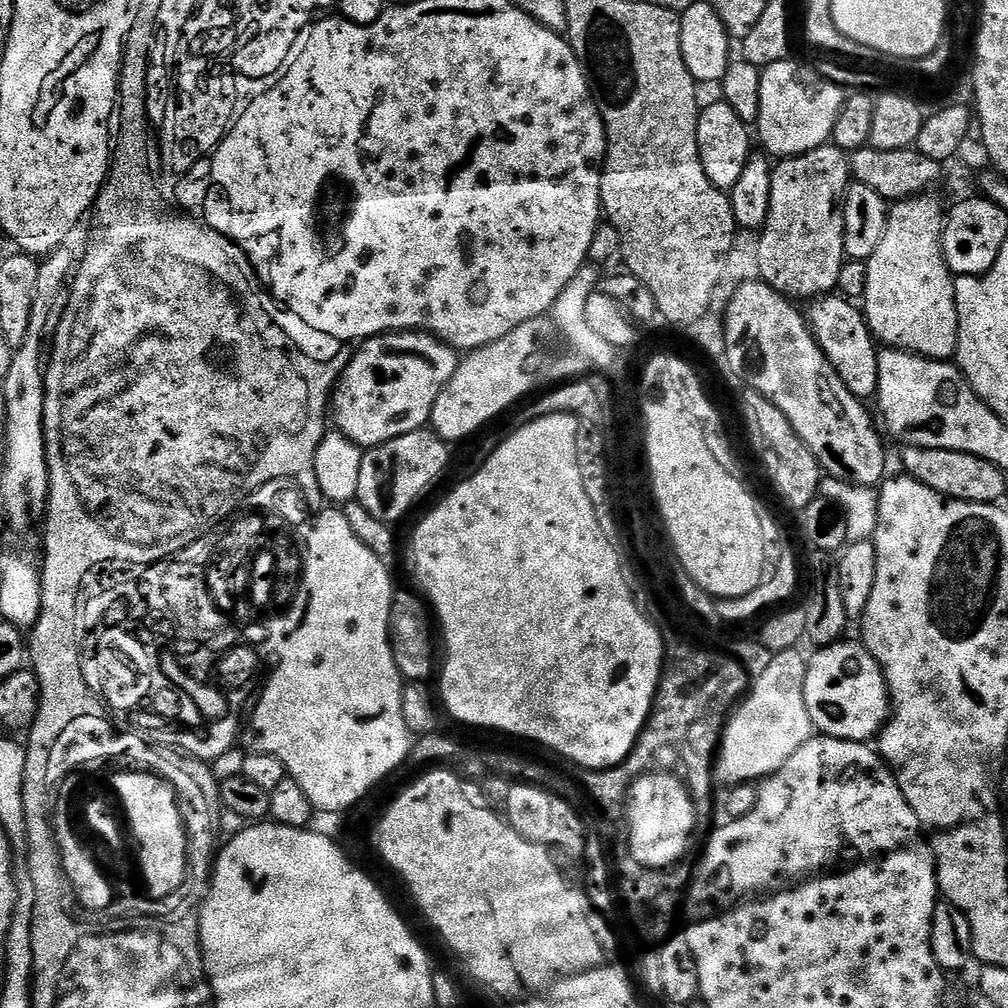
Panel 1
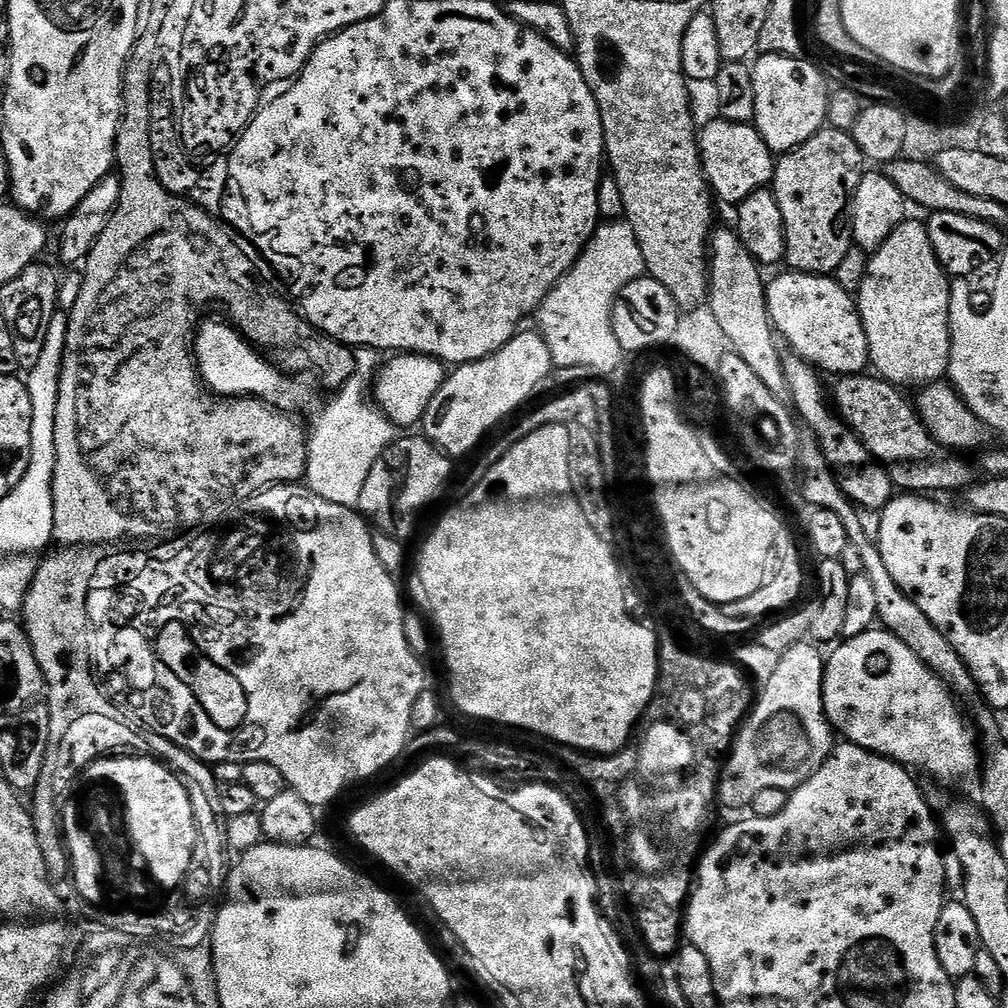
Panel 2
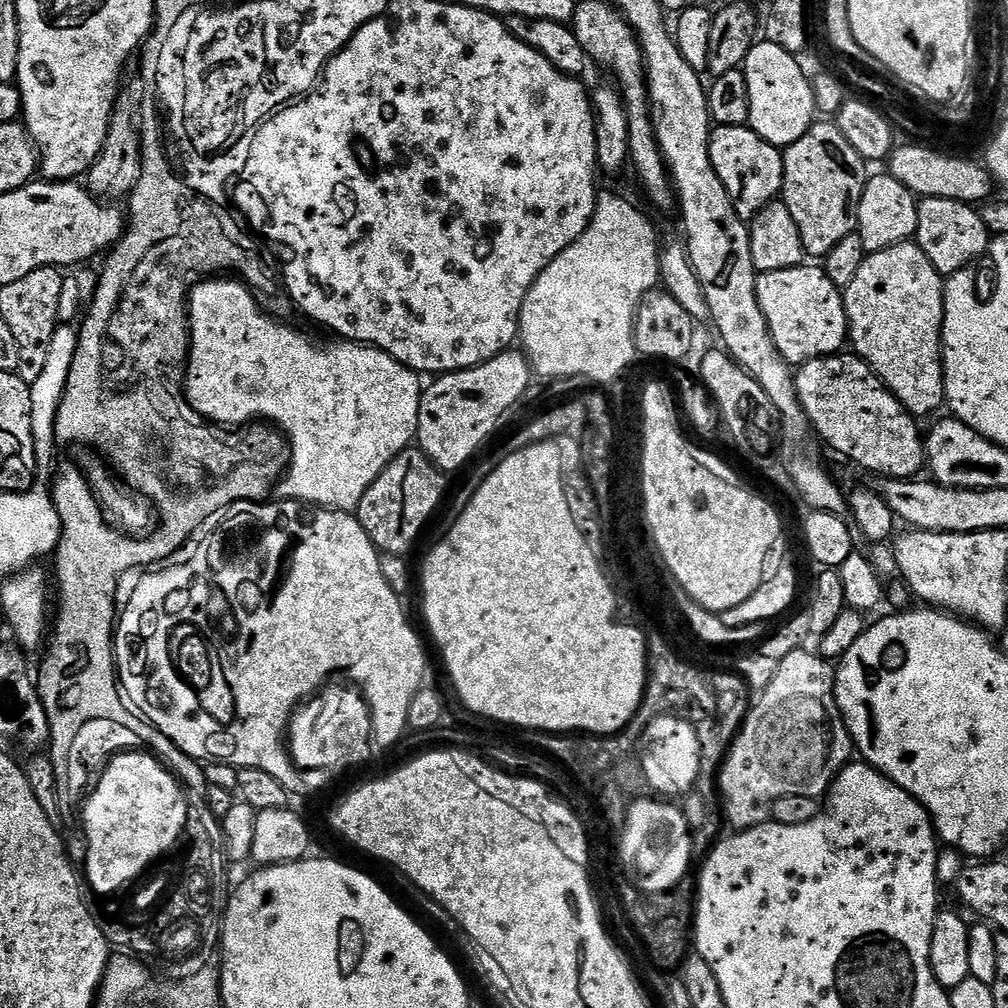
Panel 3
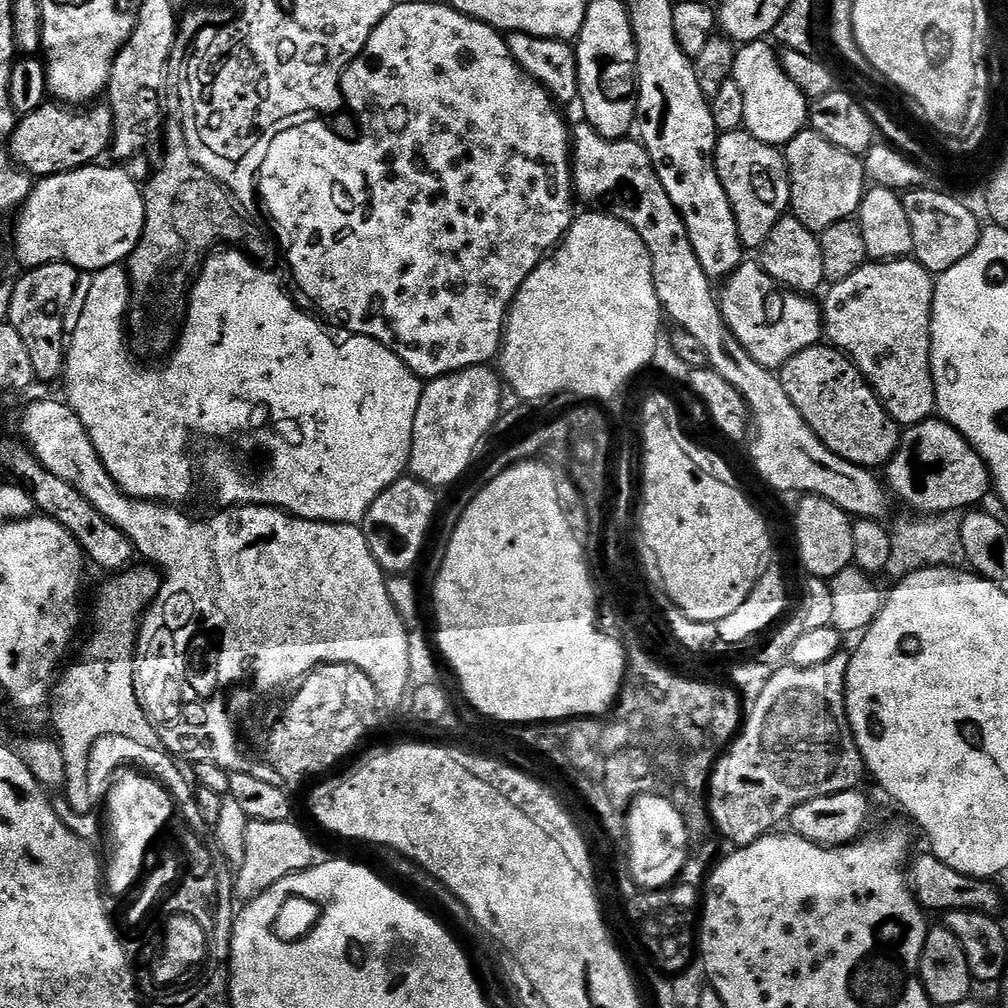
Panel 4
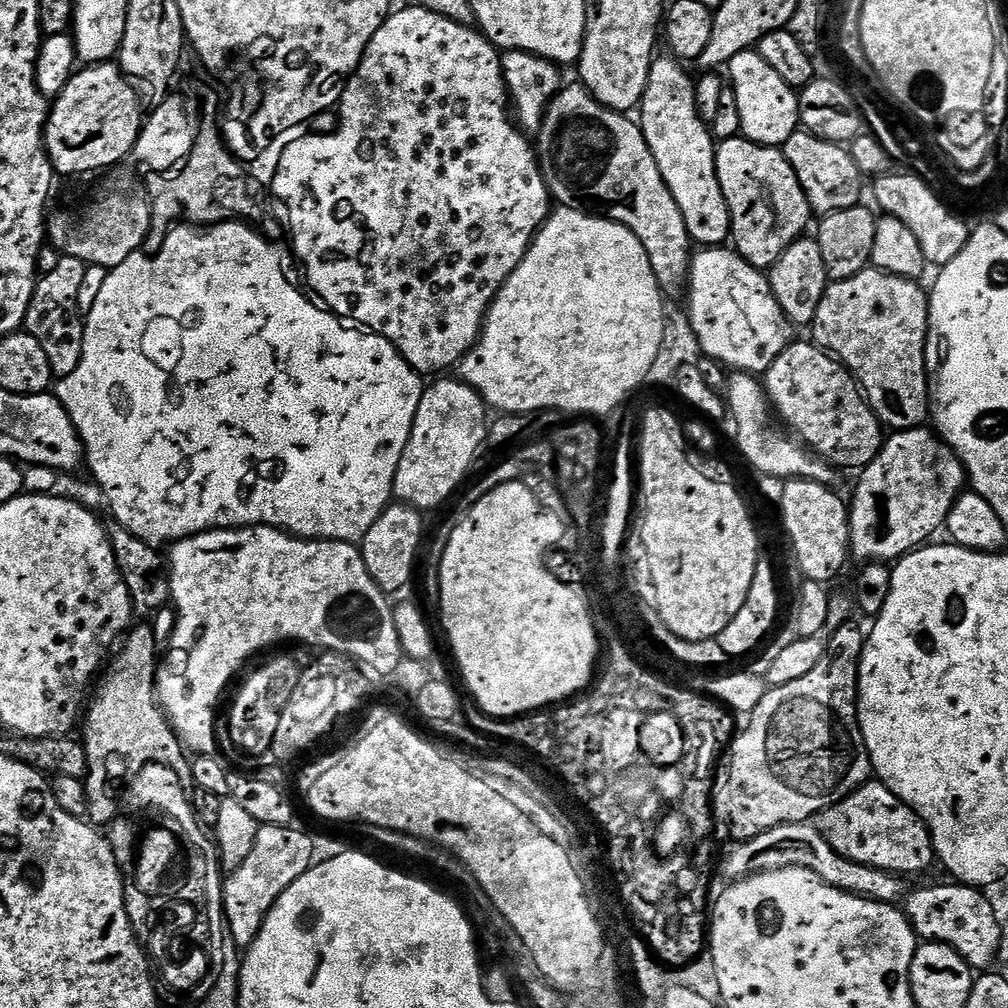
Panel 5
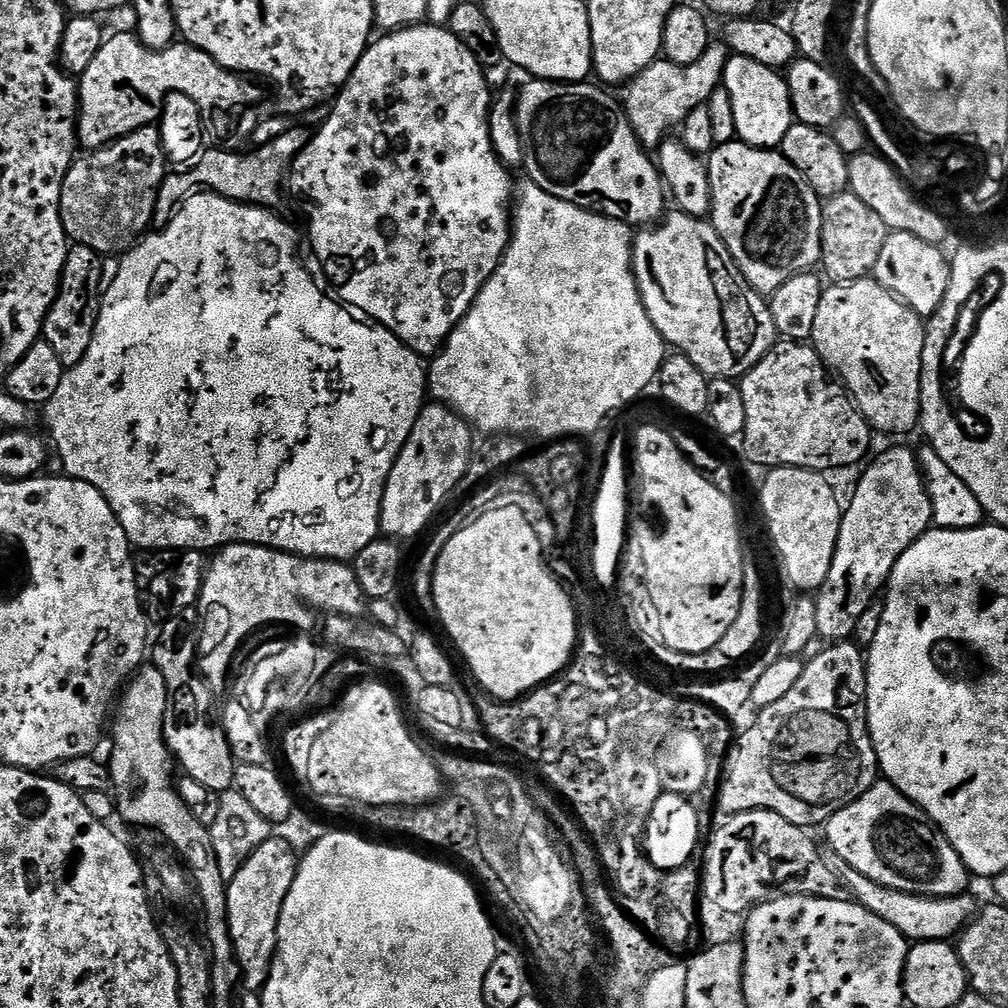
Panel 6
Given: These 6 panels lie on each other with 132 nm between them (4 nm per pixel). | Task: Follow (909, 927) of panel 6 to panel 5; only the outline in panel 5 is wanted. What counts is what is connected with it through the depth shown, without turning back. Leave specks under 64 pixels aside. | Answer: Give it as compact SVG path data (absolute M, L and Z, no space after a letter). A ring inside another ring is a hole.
M959 882L947 883L909 891L906 896L908 921L921 941L949 944L973 970L991 969L988 967L997 963L1002 946L1002 929L992 905L979 888Z

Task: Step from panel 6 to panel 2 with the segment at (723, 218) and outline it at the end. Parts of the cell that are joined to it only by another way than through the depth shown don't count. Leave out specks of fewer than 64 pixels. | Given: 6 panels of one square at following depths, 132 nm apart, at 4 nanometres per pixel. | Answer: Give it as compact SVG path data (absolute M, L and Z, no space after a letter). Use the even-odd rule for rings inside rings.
M713 118L705 128L703 125L699 129L698 143L704 177L708 179L708 187L717 201L725 200L729 206L735 206L759 188L771 185L772 173L776 170L774 153L752 124Z

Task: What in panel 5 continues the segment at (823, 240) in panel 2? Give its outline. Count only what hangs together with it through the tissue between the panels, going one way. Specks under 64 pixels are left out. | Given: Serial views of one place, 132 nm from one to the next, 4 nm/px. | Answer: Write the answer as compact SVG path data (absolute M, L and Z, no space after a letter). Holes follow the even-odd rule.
M797 130L782 145L784 157L796 172L798 182L808 199L808 205L817 217L829 216L831 212L857 207L860 200L862 177L858 166L854 166L851 151L843 144L826 142L813 132Z

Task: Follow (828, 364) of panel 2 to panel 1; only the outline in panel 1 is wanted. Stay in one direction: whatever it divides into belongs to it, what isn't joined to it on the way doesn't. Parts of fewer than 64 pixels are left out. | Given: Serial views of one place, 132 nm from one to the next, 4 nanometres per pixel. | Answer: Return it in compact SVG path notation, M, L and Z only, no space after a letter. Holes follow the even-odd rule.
M829 294L819 297L807 305L806 319L812 329L818 346L826 354L830 366L842 378L846 390L860 400L868 402L878 390L878 351L877 341L868 329L868 321L863 311L853 301L839 295Z

